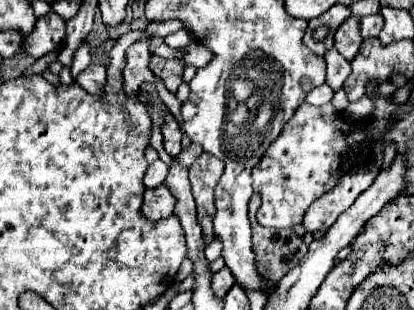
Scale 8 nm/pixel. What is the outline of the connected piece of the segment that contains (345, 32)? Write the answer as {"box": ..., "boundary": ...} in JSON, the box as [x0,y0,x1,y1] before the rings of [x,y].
{"box":[335,17,361,61],"boundary":[[[349,17],[335,33],[335,49],[347,59],[351,61],[361,45],[361,33],[359,33],[359,19],[357,17]]]}

